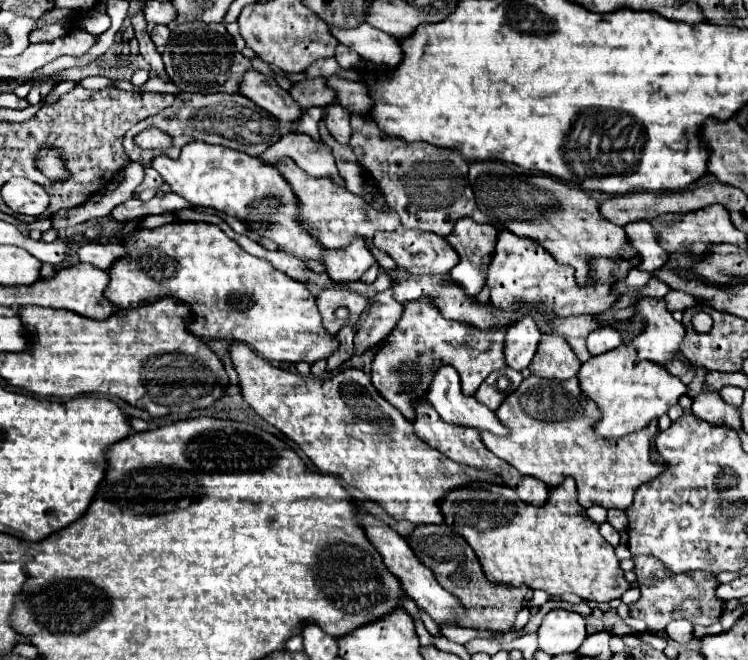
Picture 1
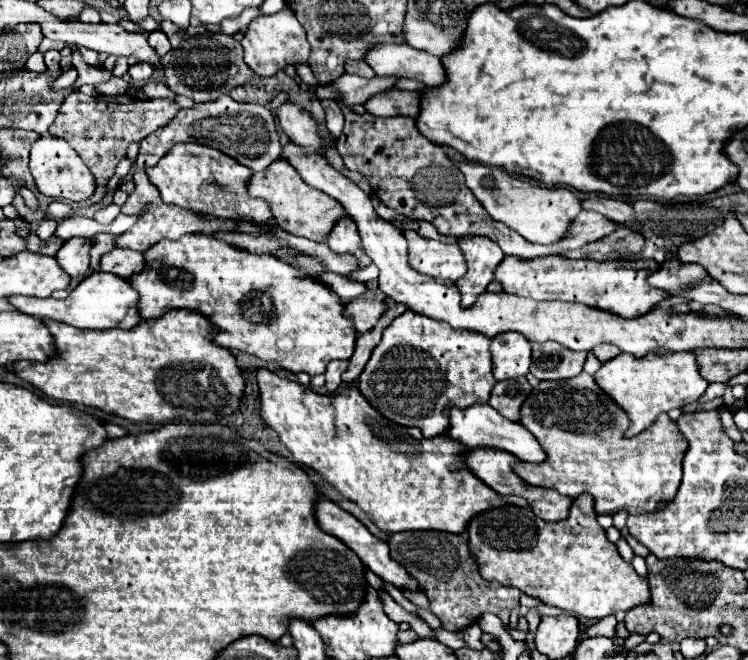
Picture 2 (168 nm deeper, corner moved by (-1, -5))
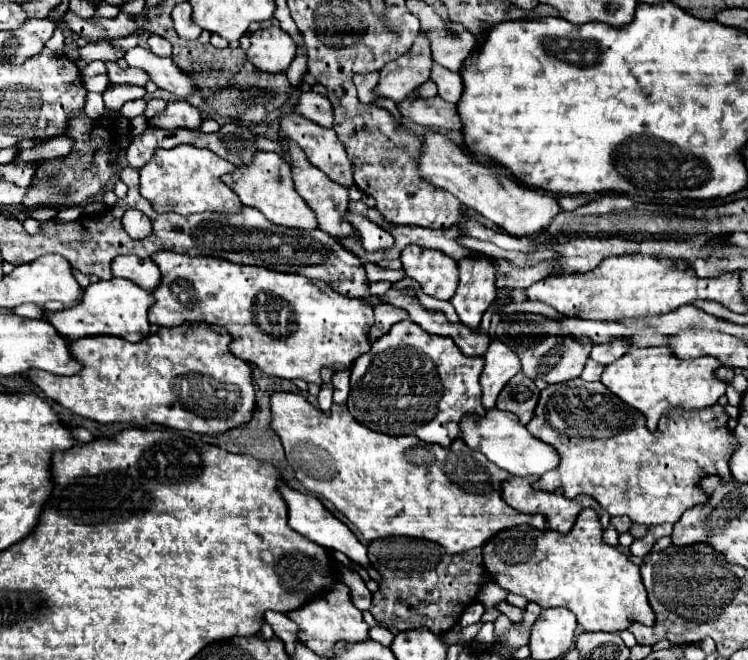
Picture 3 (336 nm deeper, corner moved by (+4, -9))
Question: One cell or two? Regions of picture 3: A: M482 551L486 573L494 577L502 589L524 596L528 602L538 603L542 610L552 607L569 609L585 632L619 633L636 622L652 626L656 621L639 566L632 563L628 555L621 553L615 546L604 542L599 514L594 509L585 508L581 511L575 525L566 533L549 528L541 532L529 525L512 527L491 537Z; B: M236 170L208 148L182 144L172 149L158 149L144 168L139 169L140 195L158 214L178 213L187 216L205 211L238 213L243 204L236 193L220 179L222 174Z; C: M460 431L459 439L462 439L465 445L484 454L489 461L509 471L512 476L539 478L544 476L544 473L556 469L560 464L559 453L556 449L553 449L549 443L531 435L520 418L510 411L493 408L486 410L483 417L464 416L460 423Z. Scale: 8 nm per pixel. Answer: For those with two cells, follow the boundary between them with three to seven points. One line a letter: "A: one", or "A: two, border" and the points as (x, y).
A: one
B: one
C: one

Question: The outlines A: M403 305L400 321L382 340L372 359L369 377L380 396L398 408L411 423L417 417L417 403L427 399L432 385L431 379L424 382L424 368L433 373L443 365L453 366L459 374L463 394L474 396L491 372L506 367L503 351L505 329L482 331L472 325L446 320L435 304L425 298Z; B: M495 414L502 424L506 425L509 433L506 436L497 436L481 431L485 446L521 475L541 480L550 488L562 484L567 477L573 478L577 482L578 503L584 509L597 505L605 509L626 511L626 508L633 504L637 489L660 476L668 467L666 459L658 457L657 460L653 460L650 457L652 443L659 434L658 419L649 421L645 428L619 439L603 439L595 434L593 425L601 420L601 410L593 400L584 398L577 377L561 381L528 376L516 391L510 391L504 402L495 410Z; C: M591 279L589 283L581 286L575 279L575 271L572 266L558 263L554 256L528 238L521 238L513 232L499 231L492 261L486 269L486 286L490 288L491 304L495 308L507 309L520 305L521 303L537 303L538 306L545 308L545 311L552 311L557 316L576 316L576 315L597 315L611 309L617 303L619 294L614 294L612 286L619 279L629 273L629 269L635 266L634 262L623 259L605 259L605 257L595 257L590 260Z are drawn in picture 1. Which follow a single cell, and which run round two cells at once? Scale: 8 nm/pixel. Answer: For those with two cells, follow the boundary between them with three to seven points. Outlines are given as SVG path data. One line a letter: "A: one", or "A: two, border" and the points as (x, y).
A: one
B: one
C: one

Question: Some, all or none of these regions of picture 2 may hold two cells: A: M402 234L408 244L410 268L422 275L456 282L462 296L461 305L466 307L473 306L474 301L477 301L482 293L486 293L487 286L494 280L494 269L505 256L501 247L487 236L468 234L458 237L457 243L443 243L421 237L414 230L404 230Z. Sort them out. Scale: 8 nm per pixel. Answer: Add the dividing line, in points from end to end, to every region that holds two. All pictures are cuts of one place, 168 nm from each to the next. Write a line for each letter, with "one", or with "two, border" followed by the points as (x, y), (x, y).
A: two, border (457, 243), (456, 245), (464, 257), (465, 271), (456, 282)

